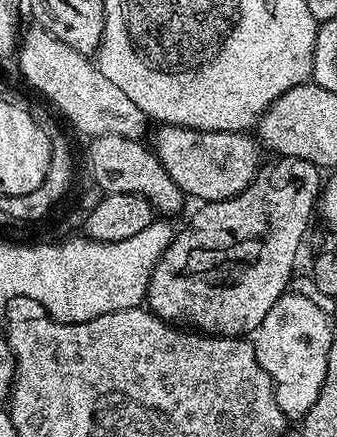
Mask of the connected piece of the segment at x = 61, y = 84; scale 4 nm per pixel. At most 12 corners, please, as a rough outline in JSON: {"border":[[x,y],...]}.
{"border":[[31,27],[23,79],[87,138],[145,138],[146,113],[87,54]]}

